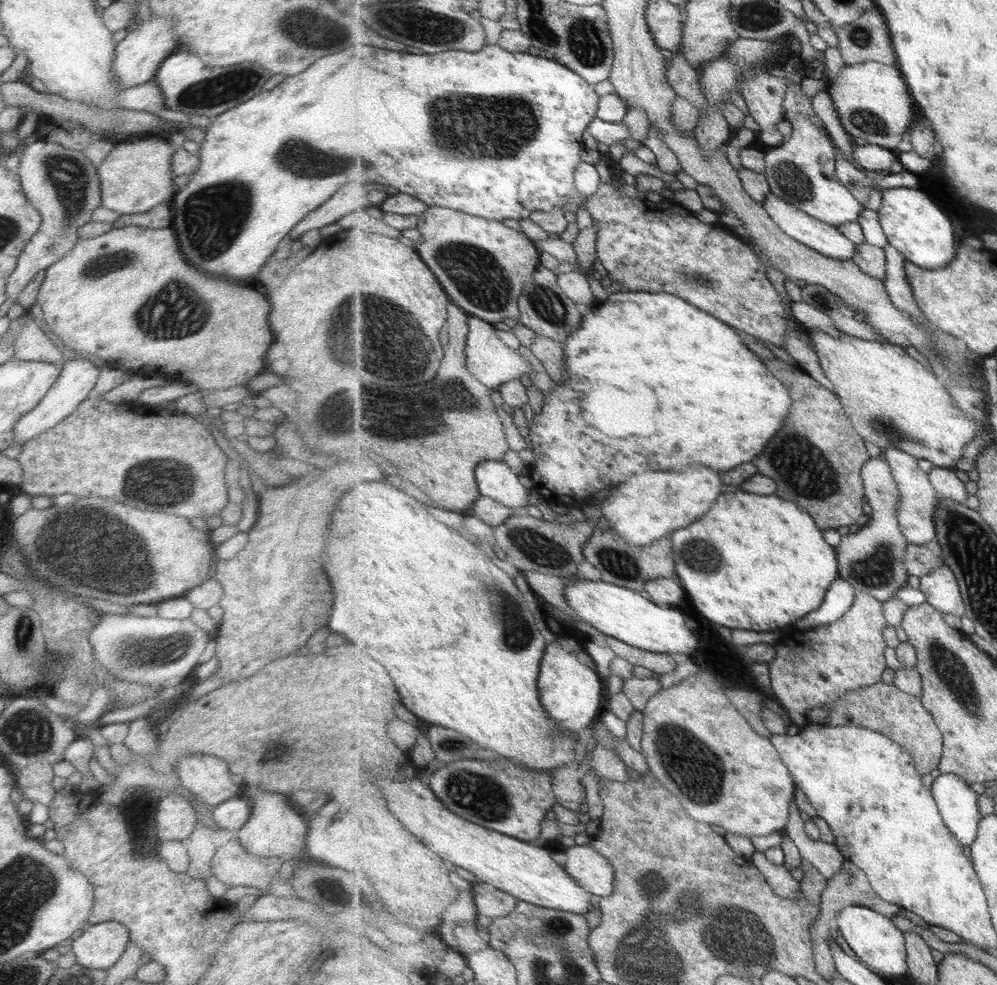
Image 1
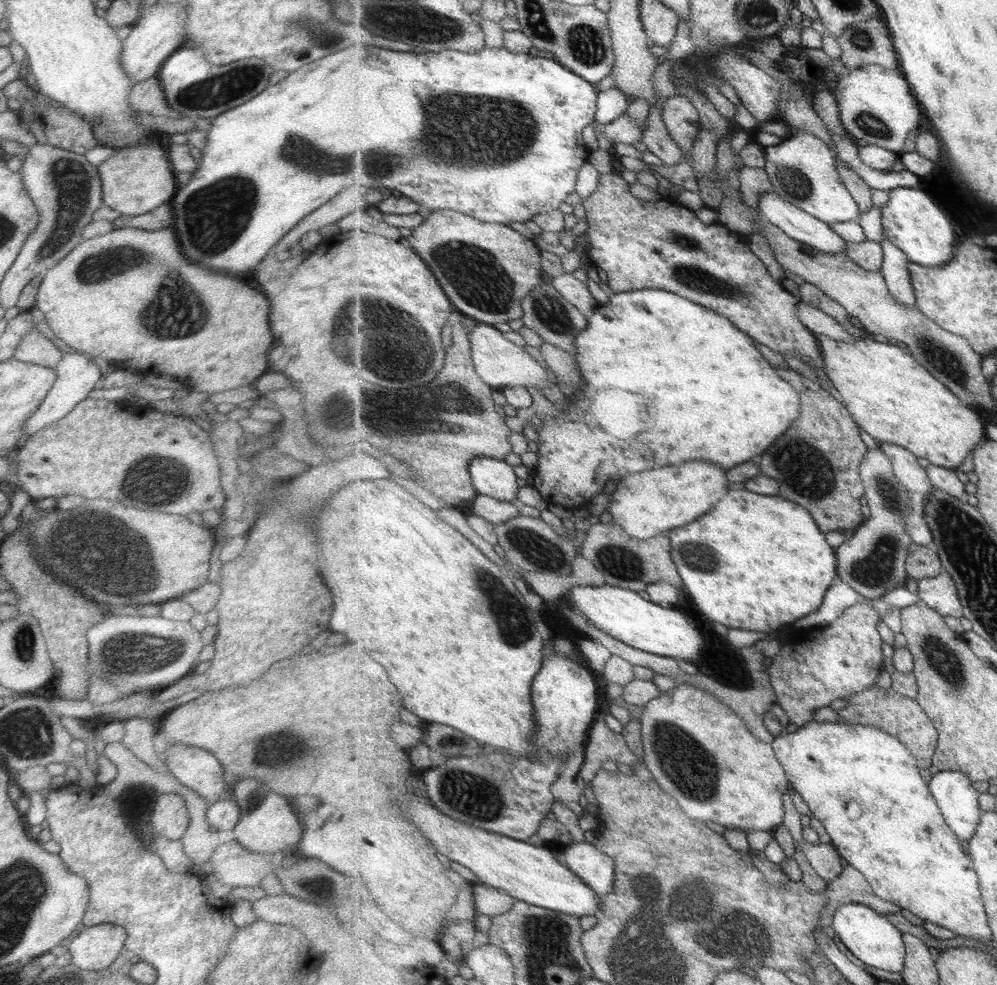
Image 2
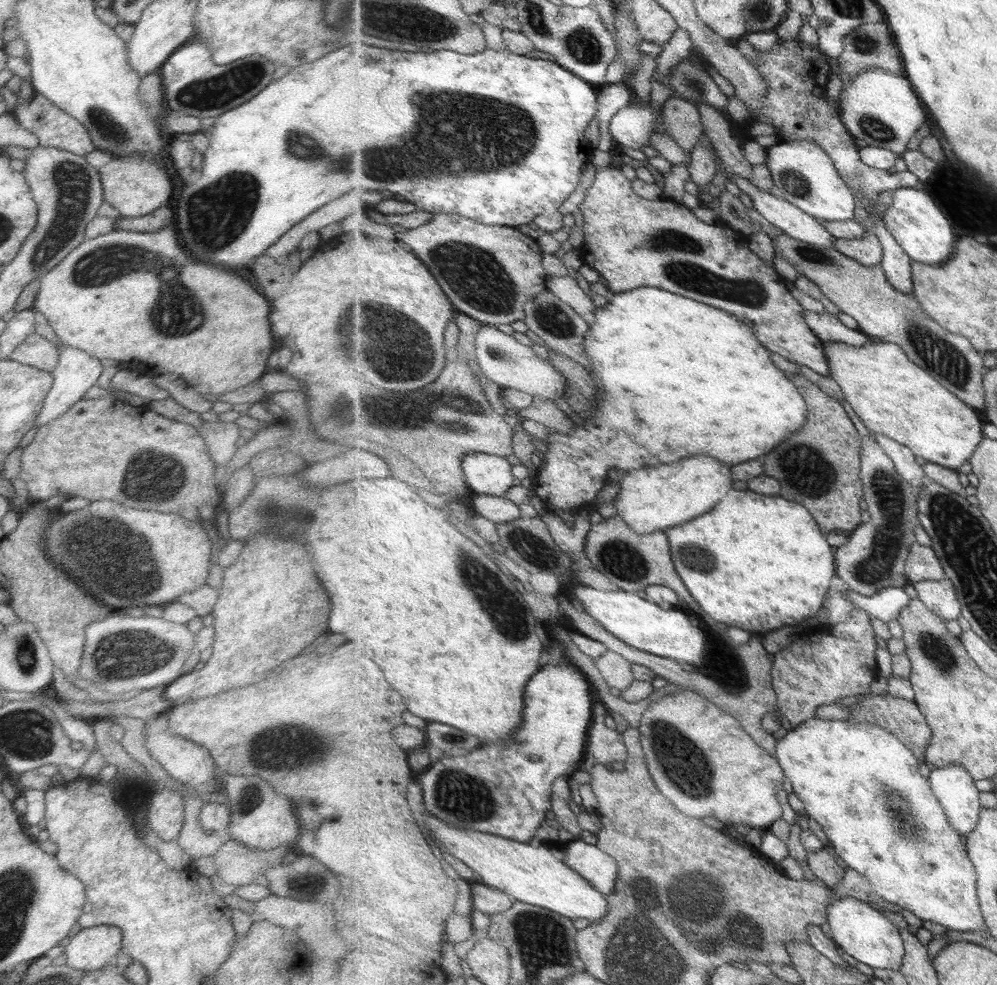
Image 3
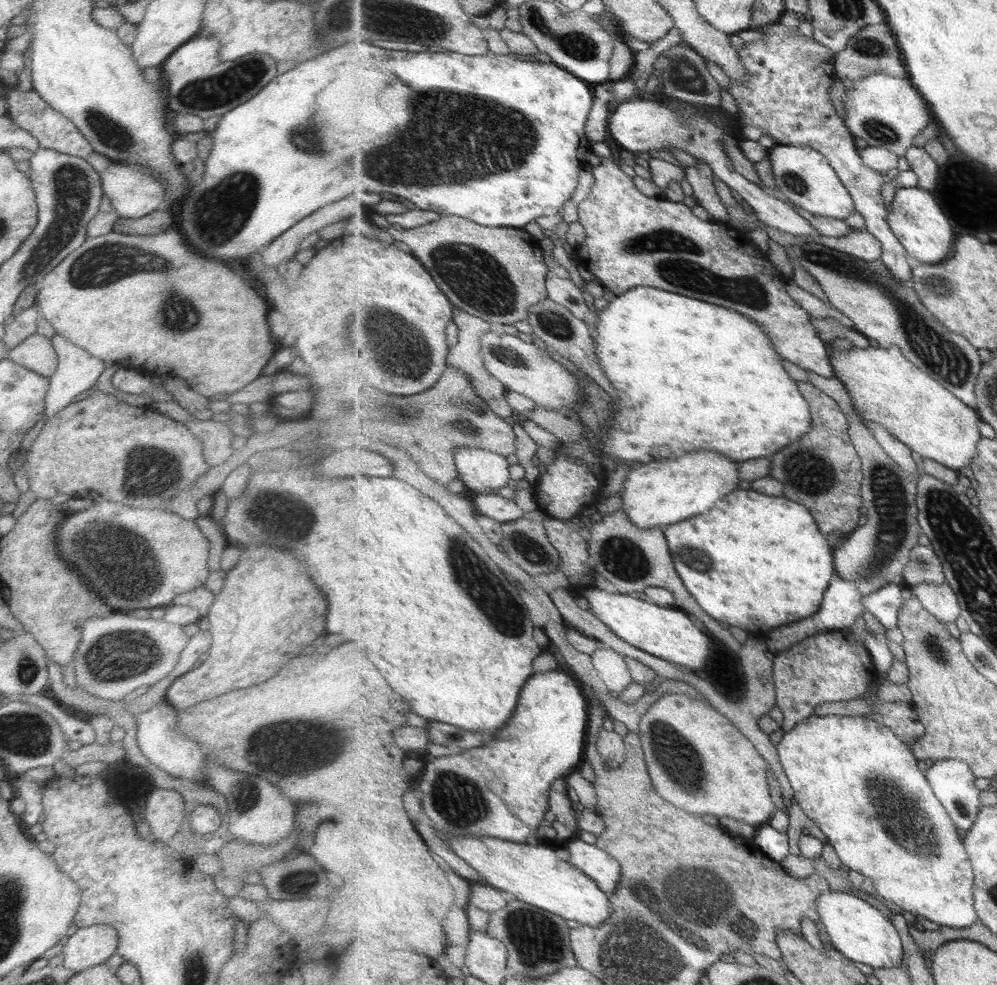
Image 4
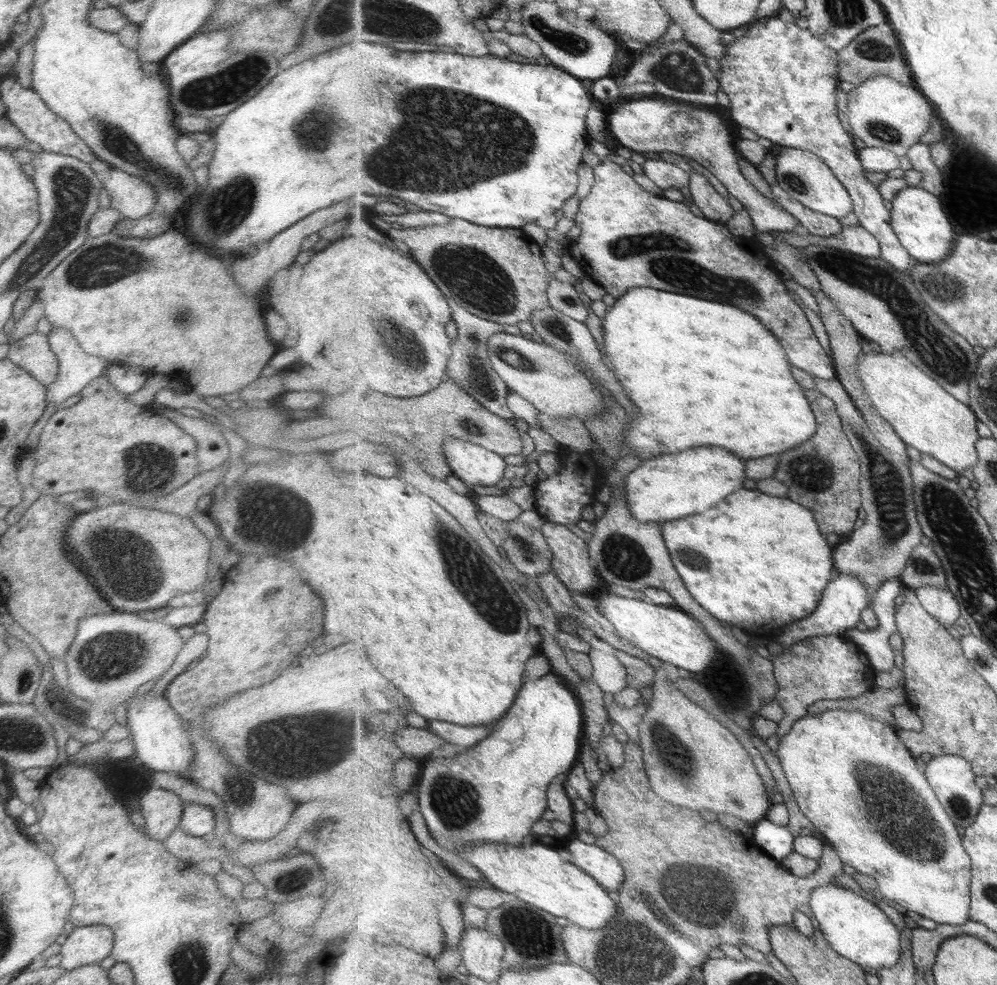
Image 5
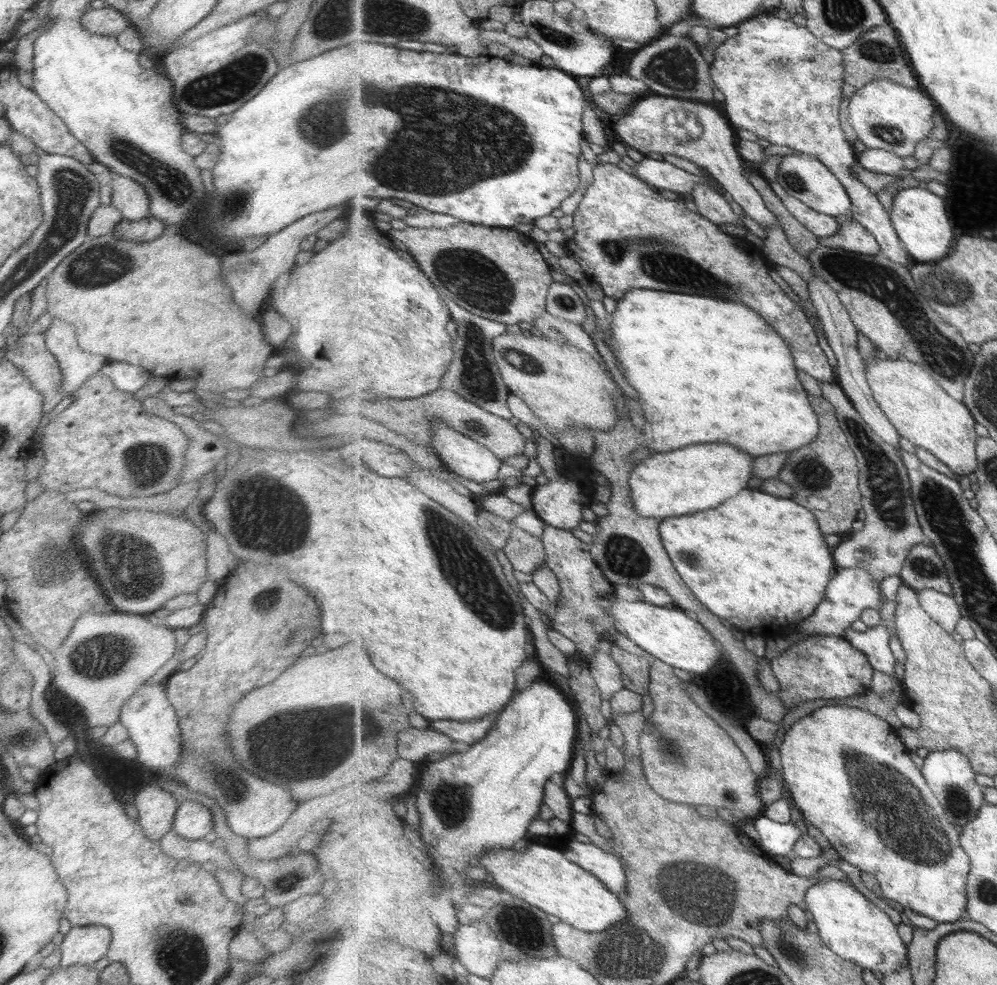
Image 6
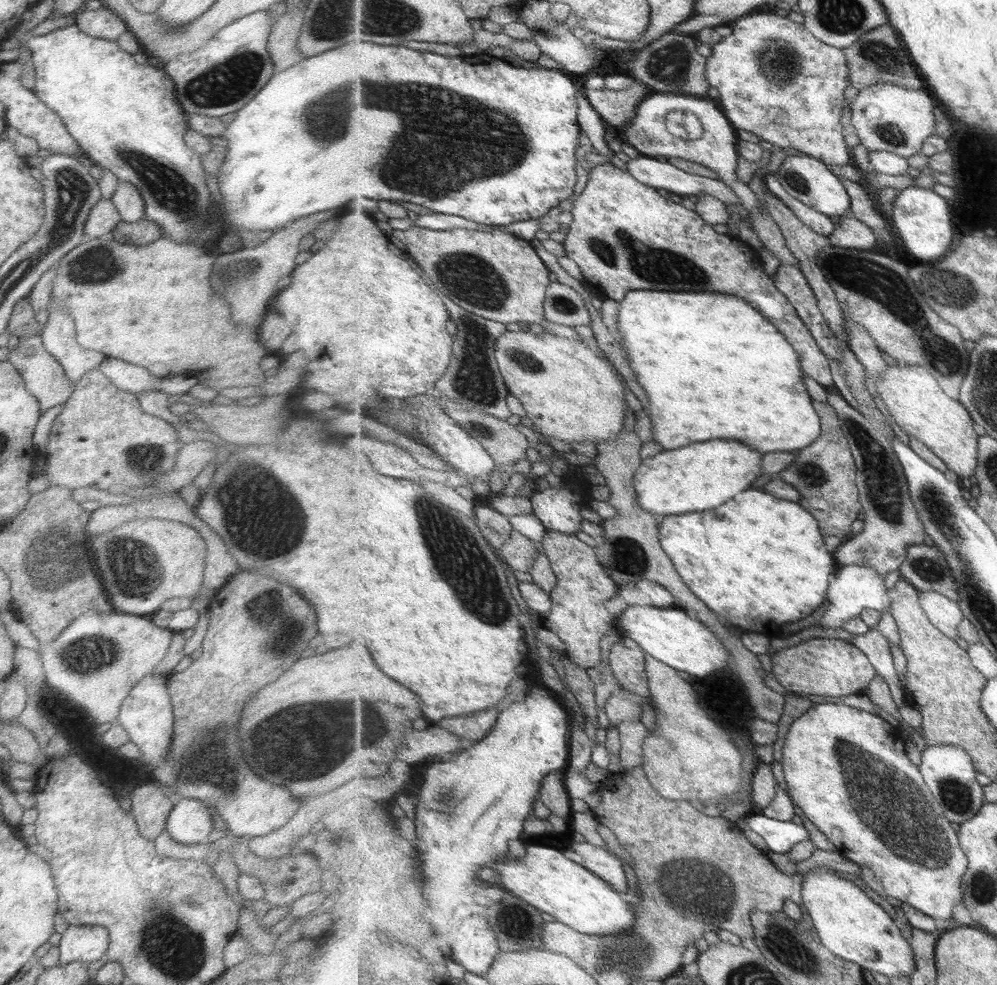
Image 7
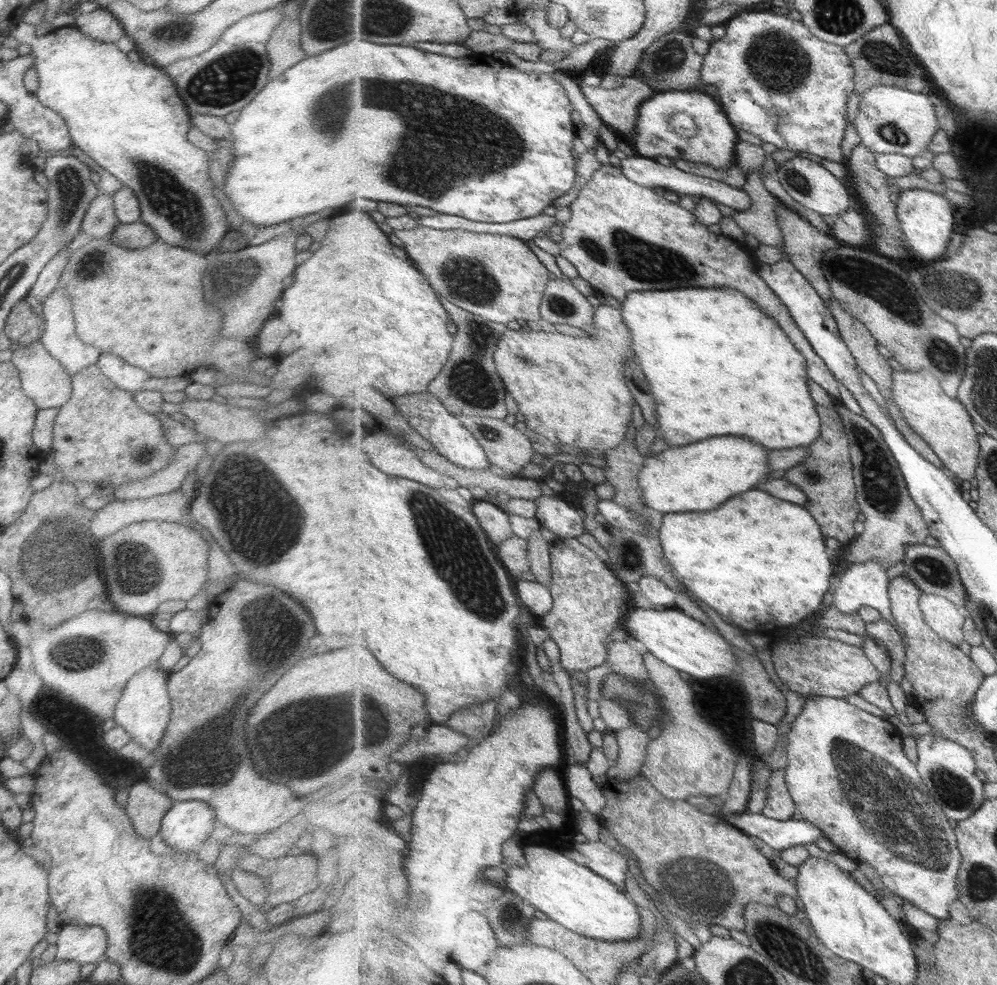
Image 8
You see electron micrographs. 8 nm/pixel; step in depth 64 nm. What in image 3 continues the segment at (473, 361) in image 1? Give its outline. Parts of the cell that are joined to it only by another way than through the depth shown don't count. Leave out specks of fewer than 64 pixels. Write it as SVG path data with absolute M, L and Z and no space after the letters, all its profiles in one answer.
M485 325L479 333L477 333L476 356L480 363L482 374L490 382L495 382L499 387L507 389L513 388L517 391L529 394L543 399L555 401L556 397L566 398L566 390L568 383L564 375L550 362L549 359L543 360L539 358L531 344L522 344L513 338L512 335L505 334L496 326Z

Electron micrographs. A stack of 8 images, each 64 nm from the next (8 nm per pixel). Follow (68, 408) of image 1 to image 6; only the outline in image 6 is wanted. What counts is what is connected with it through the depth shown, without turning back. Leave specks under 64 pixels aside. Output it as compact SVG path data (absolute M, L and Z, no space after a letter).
M52 318L43 336L45 347L60 369L61 385L58 390L67 395L67 399L107 363L99 354L85 353L79 349L74 328L69 322Z

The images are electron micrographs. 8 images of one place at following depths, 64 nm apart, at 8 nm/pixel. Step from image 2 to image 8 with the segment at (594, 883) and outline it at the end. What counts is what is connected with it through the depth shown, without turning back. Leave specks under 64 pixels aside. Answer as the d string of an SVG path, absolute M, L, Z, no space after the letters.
M585 842L578 844L575 850L585 856L586 866L605 878L608 878L624 890L627 878L627 858L607 847L603 842Z

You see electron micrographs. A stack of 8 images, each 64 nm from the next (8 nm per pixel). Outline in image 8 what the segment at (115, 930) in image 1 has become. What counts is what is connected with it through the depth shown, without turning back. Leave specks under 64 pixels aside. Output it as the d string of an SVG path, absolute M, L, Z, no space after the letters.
M61 925L57 933L55 960L57 962L75 961L80 965L99 962L107 948L107 937L100 926Z

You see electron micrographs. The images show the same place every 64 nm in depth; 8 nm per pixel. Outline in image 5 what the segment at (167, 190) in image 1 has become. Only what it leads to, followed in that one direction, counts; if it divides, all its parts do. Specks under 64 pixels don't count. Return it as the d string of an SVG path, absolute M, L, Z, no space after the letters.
M110 167L102 181L102 188L109 194L111 208L120 212L121 218L137 220L153 211L155 189L139 177Z

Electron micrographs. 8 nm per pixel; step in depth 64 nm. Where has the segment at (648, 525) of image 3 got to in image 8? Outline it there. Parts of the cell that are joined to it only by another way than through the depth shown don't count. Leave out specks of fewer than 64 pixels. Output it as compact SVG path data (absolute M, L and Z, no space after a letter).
M739 436L709 438L691 446L670 446L661 454L647 457L639 473L644 503L665 515L715 510L735 494L753 490L770 480L773 466L769 453L763 444Z

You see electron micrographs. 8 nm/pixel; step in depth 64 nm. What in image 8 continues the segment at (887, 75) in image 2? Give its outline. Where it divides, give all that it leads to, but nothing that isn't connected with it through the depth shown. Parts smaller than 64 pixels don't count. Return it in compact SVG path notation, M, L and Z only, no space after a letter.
M877 85L860 96L858 108L853 124L860 134L862 144L875 154L915 157L927 151L933 137L940 132L935 104L929 94L896 86Z

